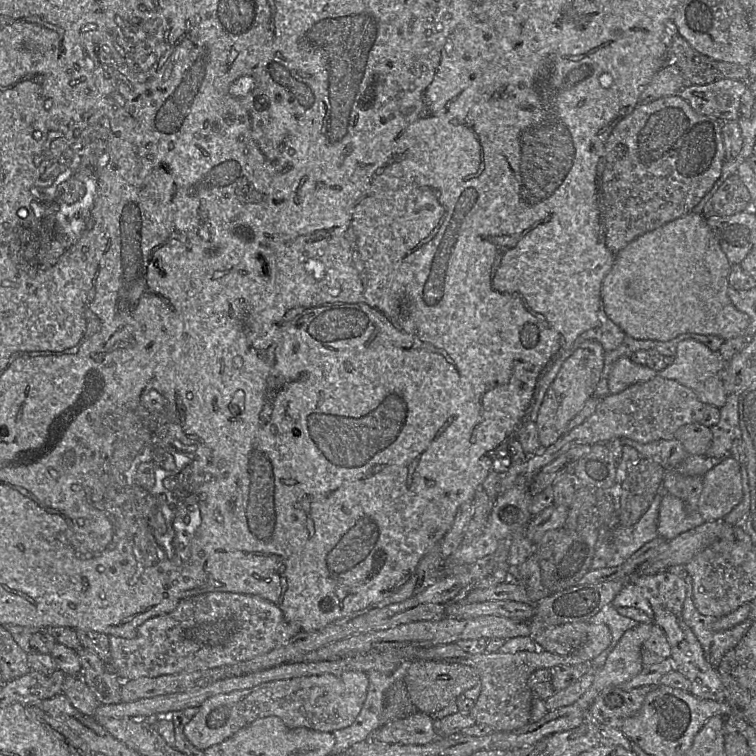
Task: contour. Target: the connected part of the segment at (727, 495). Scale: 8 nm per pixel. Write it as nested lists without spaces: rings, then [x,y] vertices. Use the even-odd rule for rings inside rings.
[[[732,457],[724,458],[703,476],[703,487],[697,503],[697,511],[705,521],[723,519],[743,498],[739,463]]]

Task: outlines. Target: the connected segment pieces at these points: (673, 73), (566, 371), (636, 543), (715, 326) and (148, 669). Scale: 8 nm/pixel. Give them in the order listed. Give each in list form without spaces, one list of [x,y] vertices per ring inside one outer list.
[[[668,63],[656,73],[640,95],[640,103],[649,103],[659,98],[679,95],[686,81],[674,63]]]
[[[586,340],[562,362],[558,373],[541,402],[535,424],[543,448],[555,443],[564,433],[569,421],[583,408],[593,394],[604,367],[604,349],[594,340]]]
[[[657,494],[645,513],[630,527],[601,526],[590,569],[622,565],[634,552],[658,536],[657,518],[662,494]]]
[[[688,213],[680,218],[672,220],[663,226],[642,234],[625,248],[620,250],[615,257],[611,270],[602,281],[601,298],[606,315],[627,335],[636,339],[669,341],[680,334],[696,333],[703,335],[716,335],[724,340],[737,336],[745,336],[745,331],[749,325],[749,316],[735,308],[730,300],[727,290],[730,286],[728,277],[731,271],[731,263],[716,239],[714,233],[709,228],[705,217],[699,213]]]
[[[232,592],[204,593],[184,599],[170,613],[149,618],[139,626],[134,638],[109,636],[110,660],[107,666],[122,681],[211,669],[265,654],[292,638],[300,630],[298,624],[284,618],[279,607],[260,596]]]

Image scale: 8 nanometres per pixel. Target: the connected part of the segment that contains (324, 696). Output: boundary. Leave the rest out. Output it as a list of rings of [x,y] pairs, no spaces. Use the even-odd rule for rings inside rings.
[[[362,671],[276,680],[207,698],[183,729],[185,737],[204,751],[231,737],[258,718],[276,716],[289,728],[333,732],[351,725],[366,699],[369,680]]]

